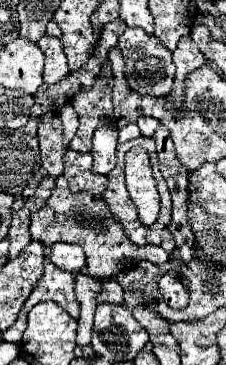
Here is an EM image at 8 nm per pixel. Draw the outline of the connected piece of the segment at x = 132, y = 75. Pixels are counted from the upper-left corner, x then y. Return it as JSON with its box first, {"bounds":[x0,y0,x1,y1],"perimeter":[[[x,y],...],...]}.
{"bounds":[118,29,174,97],"perimeter":[[[126,29],[118,39],[118,47],[124,55],[126,79],[134,93],[148,97],[166,97],[166,93],[170,93],[174,81],[172,53],[164,45],[160,45],[154,35],[148,35],[142,29]]]}

